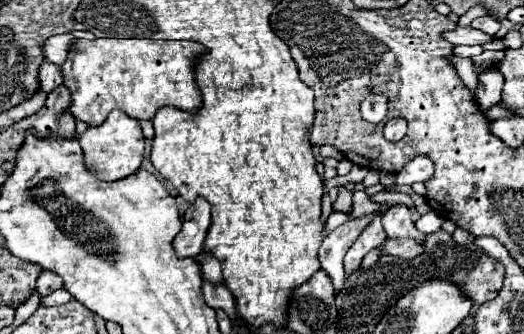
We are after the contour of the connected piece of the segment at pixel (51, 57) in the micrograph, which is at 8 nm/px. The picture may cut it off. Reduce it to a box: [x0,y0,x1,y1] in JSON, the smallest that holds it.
[43,34,75,64]

